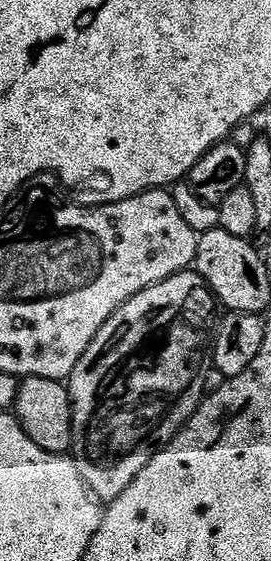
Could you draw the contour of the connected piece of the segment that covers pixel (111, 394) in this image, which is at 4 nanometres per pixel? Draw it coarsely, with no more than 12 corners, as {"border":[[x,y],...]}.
{"border":[[213,292],[131,296],[67,380],[71,457],[114,502],[206,393]]}

